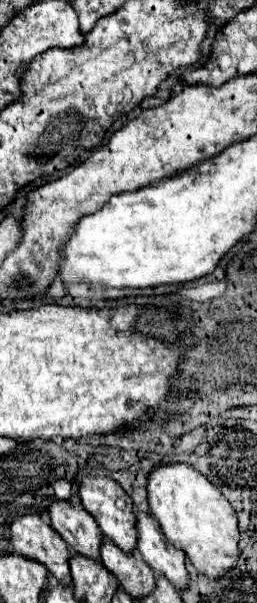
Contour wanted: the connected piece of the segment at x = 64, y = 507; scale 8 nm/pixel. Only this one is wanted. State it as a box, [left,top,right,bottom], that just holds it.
[48,501,104,561]

